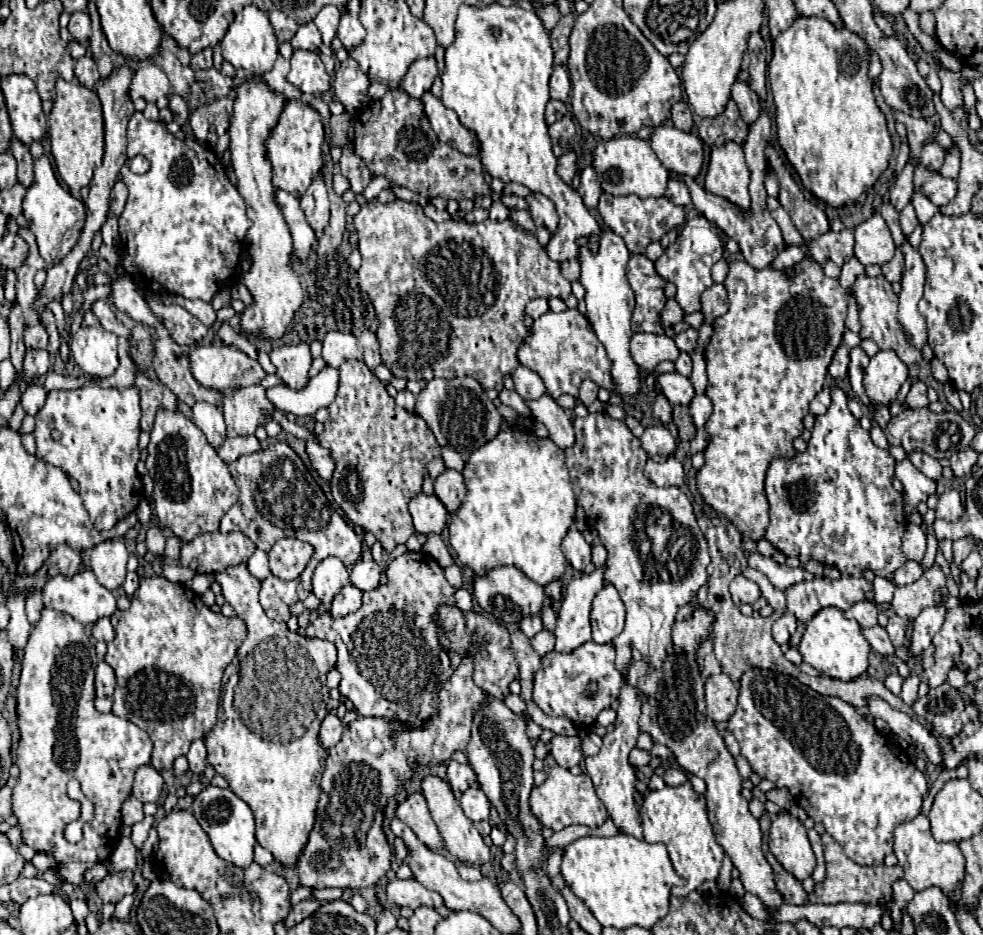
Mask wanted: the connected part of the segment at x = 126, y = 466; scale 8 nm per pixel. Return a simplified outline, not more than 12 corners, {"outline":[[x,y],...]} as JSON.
{"outline":[[50,390],[36,456],[96,530],[144,500],[140,392]]}

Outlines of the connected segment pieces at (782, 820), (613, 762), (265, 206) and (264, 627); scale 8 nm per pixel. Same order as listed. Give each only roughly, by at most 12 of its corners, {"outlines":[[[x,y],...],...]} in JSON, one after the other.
{"outlines":[[[770,824],[770,852],[798,880],[816,866],[804,824]],[[622,684],[614,732],[586,758],[618,832],[642,840],[628,762],[640,736],[640,690]],[[234,88],[230,154],[252,226],[242,330],[278,340],[302,304],[264,140],[284,96]],[[246,564],[220,582],[246,622],[208,762],[294,866],[314,826],[336,648],[268,618]]]}

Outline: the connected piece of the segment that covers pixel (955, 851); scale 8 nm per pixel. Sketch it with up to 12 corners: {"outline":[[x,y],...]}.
{"outline":[[924,814],[894,830],[894,854],[914,892],[960,898],[964,856],[936,842]]}

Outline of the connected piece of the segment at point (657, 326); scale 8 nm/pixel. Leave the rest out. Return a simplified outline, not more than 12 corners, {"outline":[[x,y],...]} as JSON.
{"outline":[[632,254],[626,278],[636,296],[632,330],[663,335],[666,282]]}

